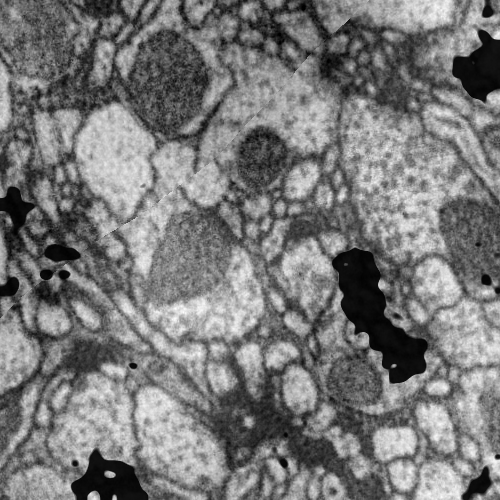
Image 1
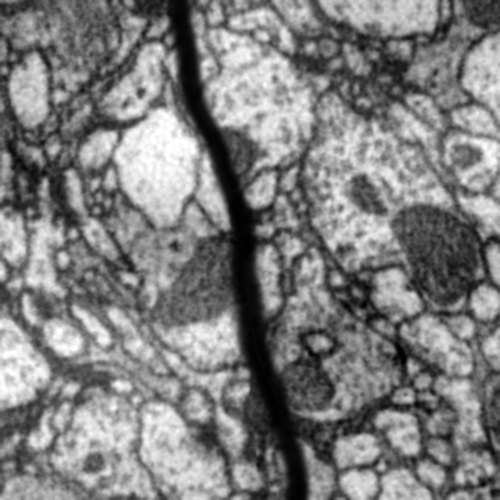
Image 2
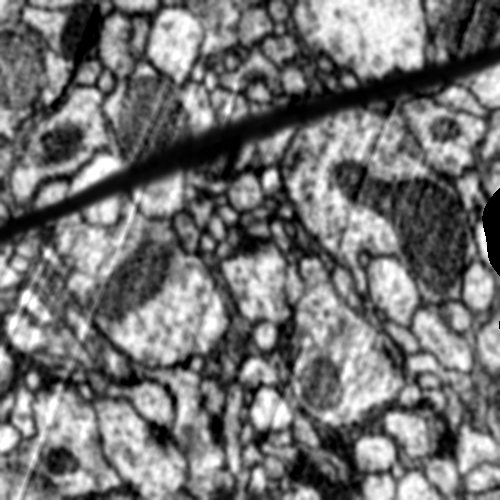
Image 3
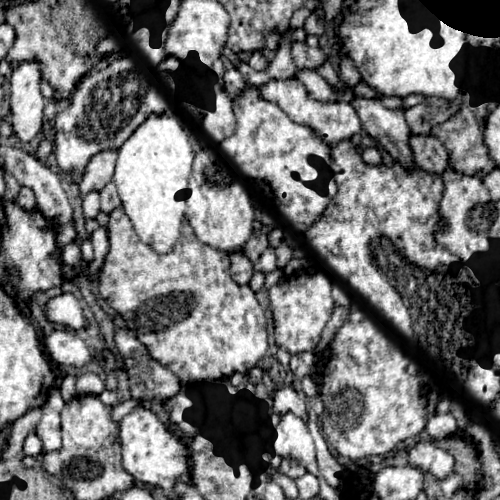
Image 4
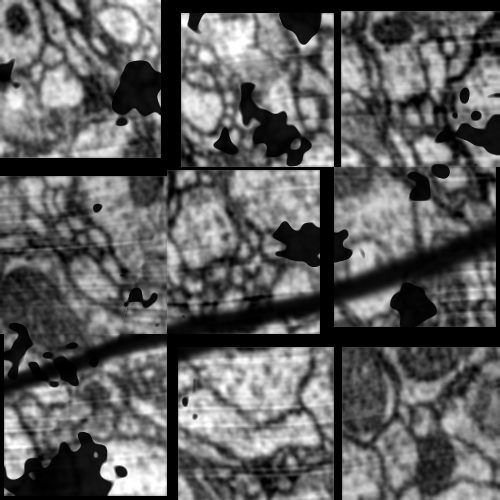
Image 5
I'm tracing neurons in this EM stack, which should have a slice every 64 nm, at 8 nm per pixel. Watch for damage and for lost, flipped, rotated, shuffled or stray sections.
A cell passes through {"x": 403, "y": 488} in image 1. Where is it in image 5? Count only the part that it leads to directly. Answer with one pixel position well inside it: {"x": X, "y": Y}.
{"x": 50, "y": 53}

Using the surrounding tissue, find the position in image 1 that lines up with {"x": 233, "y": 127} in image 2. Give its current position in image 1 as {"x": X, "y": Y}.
{"x": 266, "y": 125}

